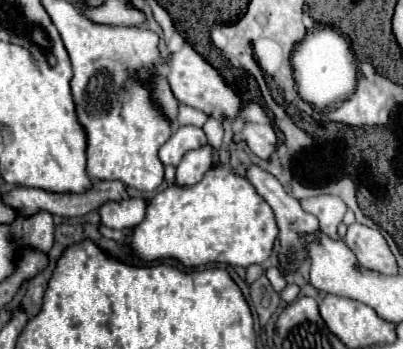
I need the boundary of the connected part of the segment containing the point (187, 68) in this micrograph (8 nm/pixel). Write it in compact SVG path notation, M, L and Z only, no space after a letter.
M182 45L180 51L170 55L166 79L168 79L170 87L174 89L172 91L174 97L182 105L190 105L194 109L200 109L200 111L204 111L206 115L210 115L214 119L222 121L226 117L228 121L232 121L238 115L238 111L240 111L238 95L224 83L220 73L210 63L206 63L190 45Z

